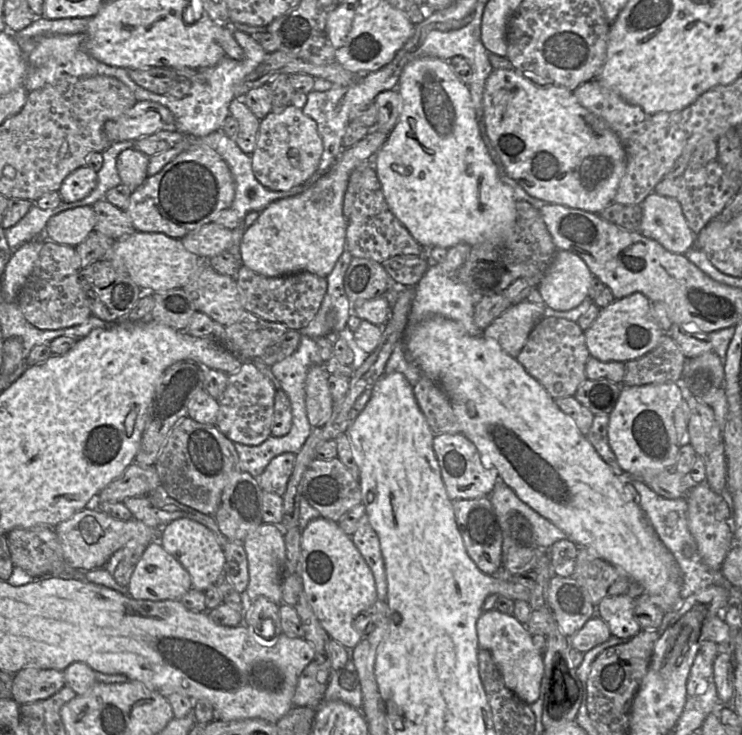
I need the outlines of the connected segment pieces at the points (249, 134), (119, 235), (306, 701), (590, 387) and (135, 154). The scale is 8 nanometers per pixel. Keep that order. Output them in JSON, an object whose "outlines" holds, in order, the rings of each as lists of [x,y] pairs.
{"outlines":[[[[234,98],[230,103],[229,112],[239,124],[238,133],[233,140],[244,153],[251,156],[256,147],[260,120],[243,99]]],[[[106,199],[98,200],[92,207],[96,216],[95,231],[114,240],[122,239],[135,232],[128,214]]],[[[311,661],[302,671],[293,697],[294,706],[314,706],[324,701],[330,681],[330,671],[319,670],[316,661]]],[[[586,379],[574,397],[594,415],[608,415],[618,401],[621,387],[622,384],[607,379]]],[[[131,148],[122,151],[116,161],[116,167],[122,184],[133,191],[147,179],[150,157],[141,151]]]]}

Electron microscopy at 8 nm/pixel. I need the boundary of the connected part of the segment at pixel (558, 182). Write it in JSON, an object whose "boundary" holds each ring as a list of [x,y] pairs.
{"boundary":[[[493,69],[483,94],[487,134],[506,174],[530,196],[549,204],[599,214],[612,202],[626,172],[626,152],[608,123],[582,106],[574,93],[560,85],[536,85],[513,69]]]}

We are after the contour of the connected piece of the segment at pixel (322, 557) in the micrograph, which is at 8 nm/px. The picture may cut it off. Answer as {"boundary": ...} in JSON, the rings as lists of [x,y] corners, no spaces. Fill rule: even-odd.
{"boundary":[[[319,516],[311,520],[301,532],[301,578],[306,598],[329,636],[348,649],[353,649],[365,631],[362,620],[366,611],[378,599],[372,570],[355,546],[352,537],[345,534],[338,522]]]}

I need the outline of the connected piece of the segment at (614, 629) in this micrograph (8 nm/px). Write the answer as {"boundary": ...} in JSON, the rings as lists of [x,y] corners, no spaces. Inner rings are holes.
{"boundary":[[[624,593],[604,598],[596,606],[596,614],[608,624],[613,636],[631,639],[642,630],[634,617],[634,600]]]}

